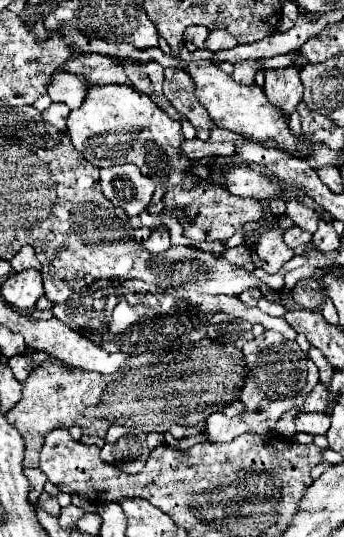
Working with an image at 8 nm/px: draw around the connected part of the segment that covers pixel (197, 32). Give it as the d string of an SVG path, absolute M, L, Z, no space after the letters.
M194 25L194 27L186 29L186 41L194 43L198 49L202 49L202 43L204 43L206 35L208 35L208 29L200 27L200 25Z

